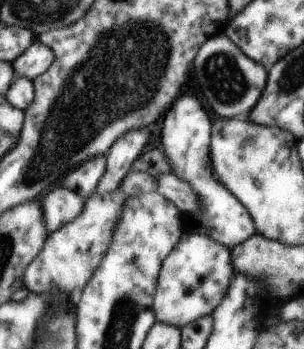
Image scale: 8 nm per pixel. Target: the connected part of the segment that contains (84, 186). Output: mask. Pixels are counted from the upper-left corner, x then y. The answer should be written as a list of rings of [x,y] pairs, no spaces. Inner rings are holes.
[[[94,157],[92,161],[86,161],[82,167],[76,167],[72,173],[68,173],[66,183],[62,183],[62,185],[66,185],[67,189],[76,189],[76,193],[84,195],[84,199],[86,199],[86,197],[90,197],[94,193],[96,181],[104,175],[104,171],[106,171],[106,157]]]

